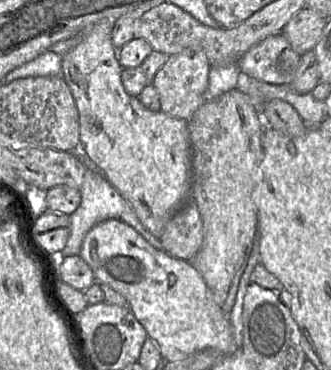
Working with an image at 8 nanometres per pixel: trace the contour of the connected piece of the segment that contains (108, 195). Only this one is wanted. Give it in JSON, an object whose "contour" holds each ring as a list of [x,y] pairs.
{"contour":[[[87,169],[80,190],[82,199],[80,206],[70,215],[70,235],[66,246],[62,250],[64,257],[79,255],[82,243],[89,230],[107,219],[118,219],[125,222],[133,227],[151,246],[158,250],[163,250],[160,239],[143,226],[130,204],[102,173]]]}

